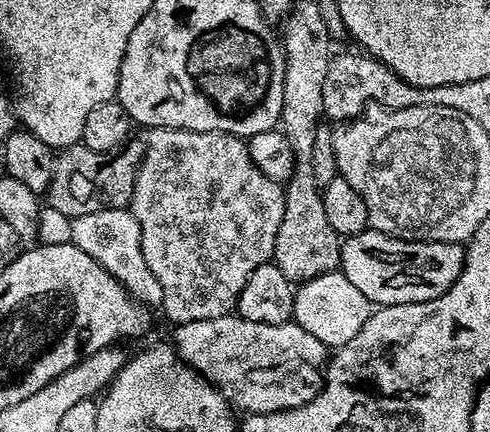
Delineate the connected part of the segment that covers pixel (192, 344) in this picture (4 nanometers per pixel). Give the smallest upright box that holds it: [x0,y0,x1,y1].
[174,315,330,414]

